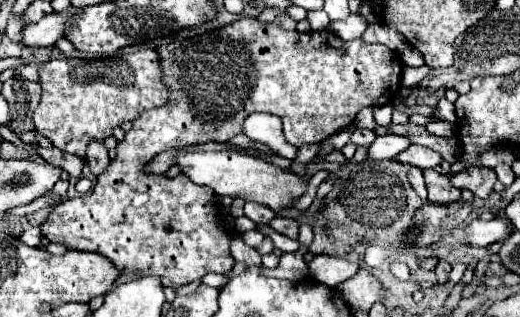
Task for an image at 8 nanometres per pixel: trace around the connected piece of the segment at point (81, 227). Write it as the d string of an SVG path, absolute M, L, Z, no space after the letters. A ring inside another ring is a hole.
M239 19L223 29L209 31L193 41L173 41L157 49L163 79L171 91L171 101L153 111L145 111L133 129L125 135L125 141L117 145L117 159L111 161L105 175L97 179L91 193L79 195L57 203L41 233L51 243L61 243L73 251L91 251L107 257L121 275L155 275L163 287L181 287L201 279L207 273L227 273L233 269L229 245L235 235L231 229L223 229L217 221L223 217L223 209L215 201L211 187L195 185L187 175L165 177L145 173L145 165L167 149L199 145L207 141L225 143L243 133L243 121L255 111L267 111L283 121L283 135L287 143L301 147L307 143L319 145L337 131L353 125L357 113L371 105L381 107L397 99L401 87L401 61L385 45L365 45L361 39L343 41L331 31L283 31L277 25L263 25L255 19Z

